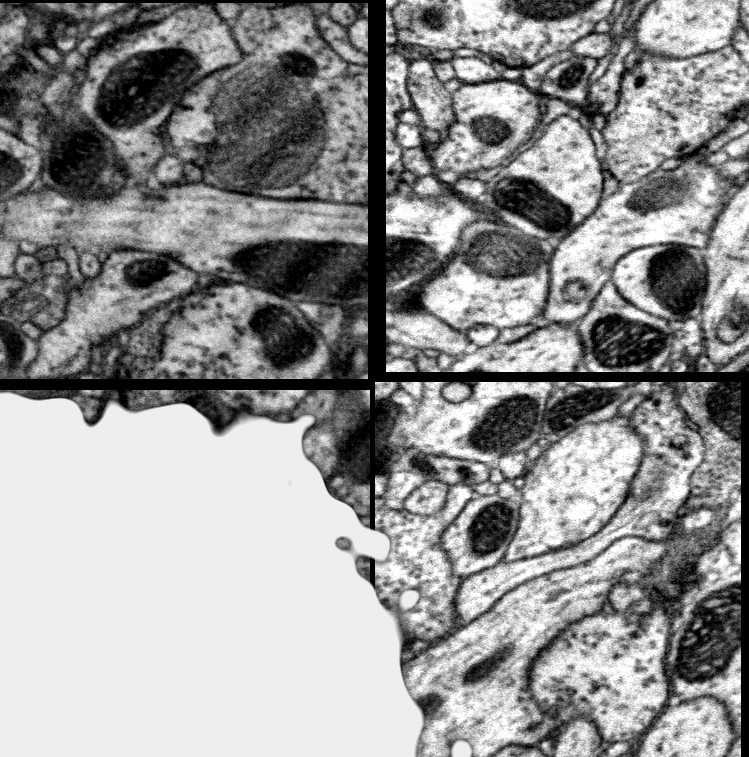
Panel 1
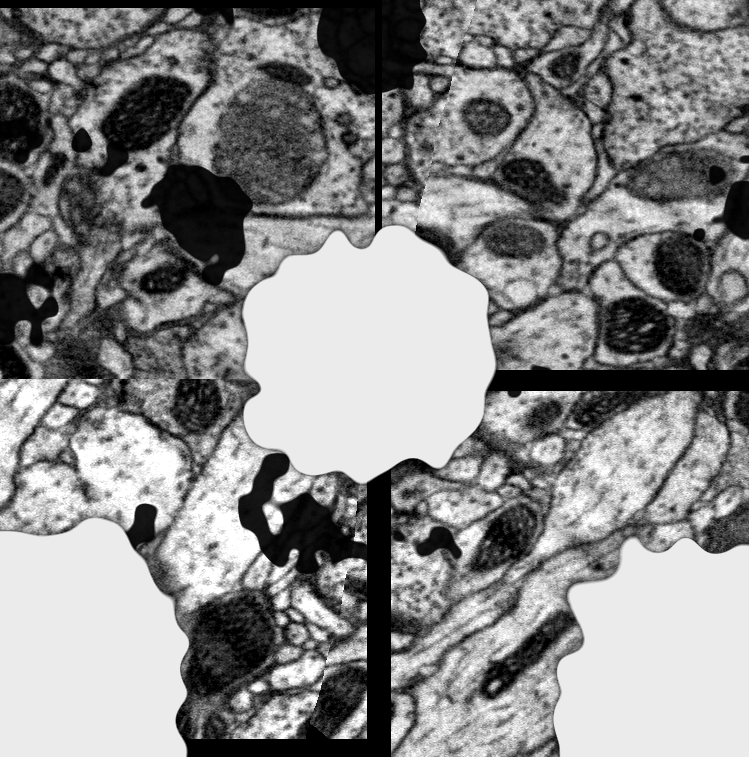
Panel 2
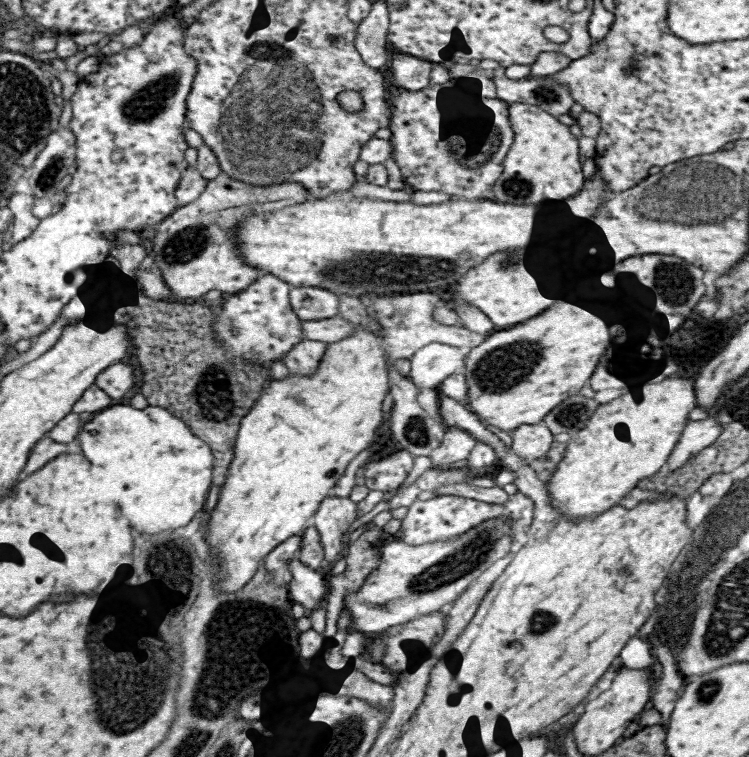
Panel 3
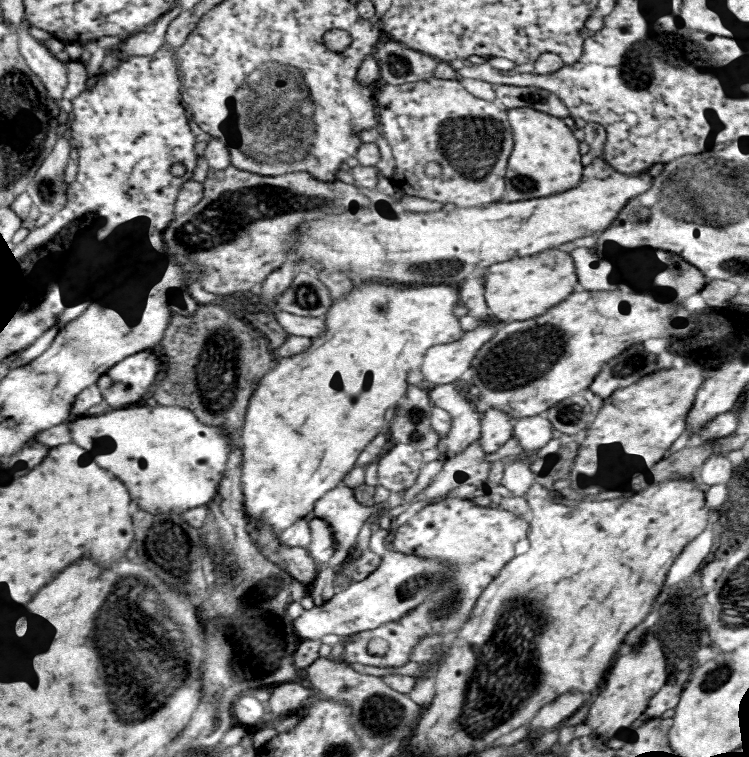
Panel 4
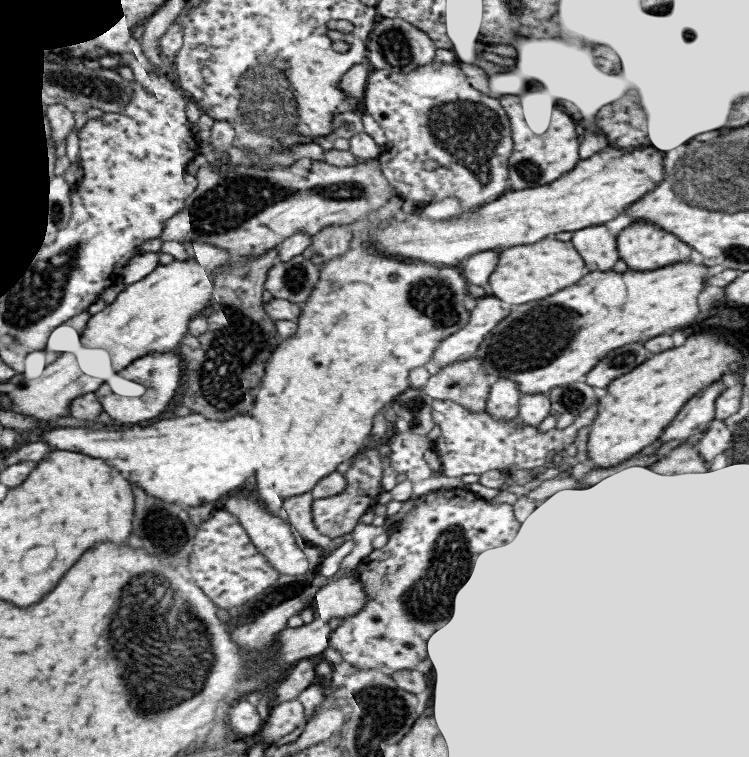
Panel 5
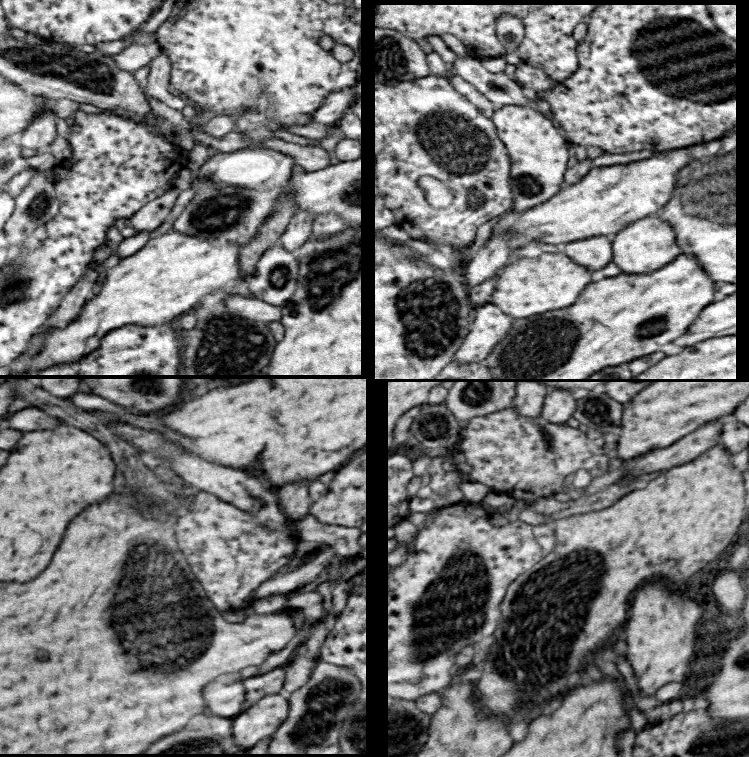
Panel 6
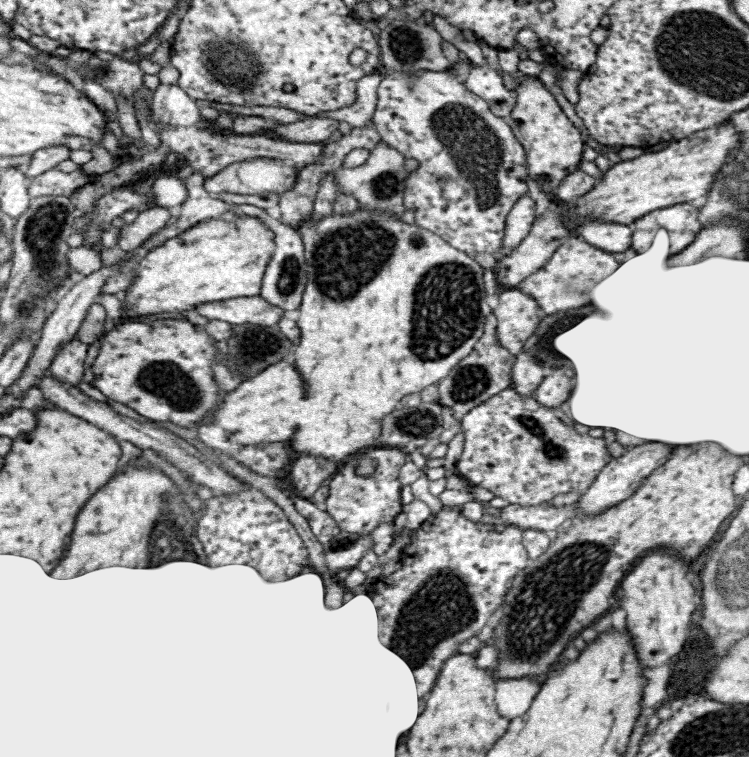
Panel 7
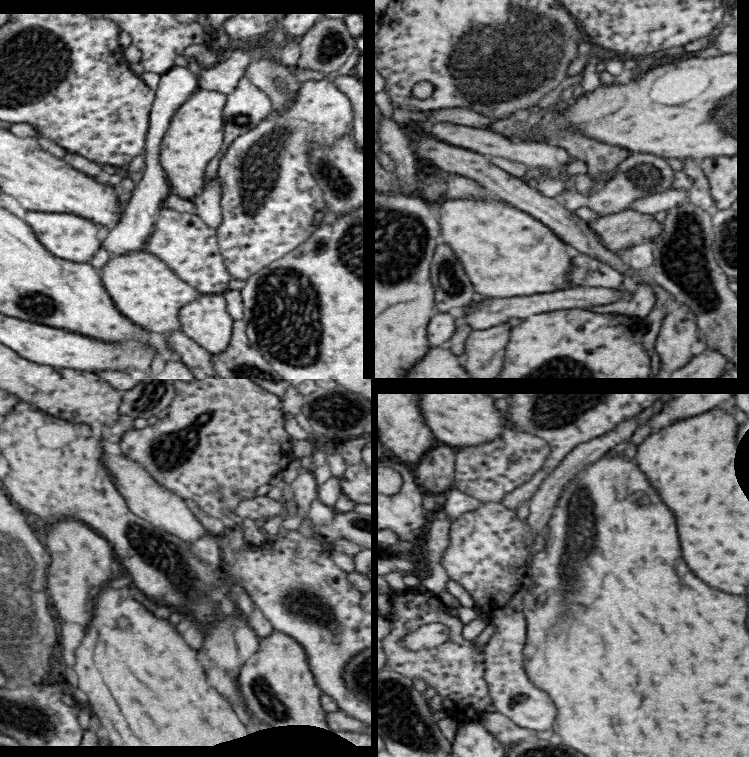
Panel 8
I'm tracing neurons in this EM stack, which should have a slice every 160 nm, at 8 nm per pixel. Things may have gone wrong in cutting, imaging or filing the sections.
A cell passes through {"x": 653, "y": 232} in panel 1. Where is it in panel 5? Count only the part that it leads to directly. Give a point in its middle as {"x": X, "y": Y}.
{"x": 717, "y": 196}

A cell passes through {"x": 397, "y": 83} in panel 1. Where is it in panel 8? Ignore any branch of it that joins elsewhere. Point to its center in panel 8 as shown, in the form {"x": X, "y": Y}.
{"x": 504, "y": 50}

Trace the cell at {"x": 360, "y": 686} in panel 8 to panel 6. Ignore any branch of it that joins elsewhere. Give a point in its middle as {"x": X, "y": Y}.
{"x": 310, "y": 734}

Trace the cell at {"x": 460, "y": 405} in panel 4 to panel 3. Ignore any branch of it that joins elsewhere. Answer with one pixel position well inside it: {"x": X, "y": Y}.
{"x": 455, "y": 447}

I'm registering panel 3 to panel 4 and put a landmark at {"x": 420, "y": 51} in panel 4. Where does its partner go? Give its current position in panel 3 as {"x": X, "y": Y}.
{"x": 420, "y": 51}

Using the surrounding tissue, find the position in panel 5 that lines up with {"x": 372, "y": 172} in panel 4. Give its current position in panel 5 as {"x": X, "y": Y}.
{"x": 368, "y": 161}

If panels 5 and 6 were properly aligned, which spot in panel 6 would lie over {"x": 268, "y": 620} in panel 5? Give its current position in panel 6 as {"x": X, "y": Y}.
{"x": 255, "y": 605}

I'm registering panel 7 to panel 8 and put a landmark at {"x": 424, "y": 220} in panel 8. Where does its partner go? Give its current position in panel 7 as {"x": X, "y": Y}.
{"x": 312, "y": 221}

